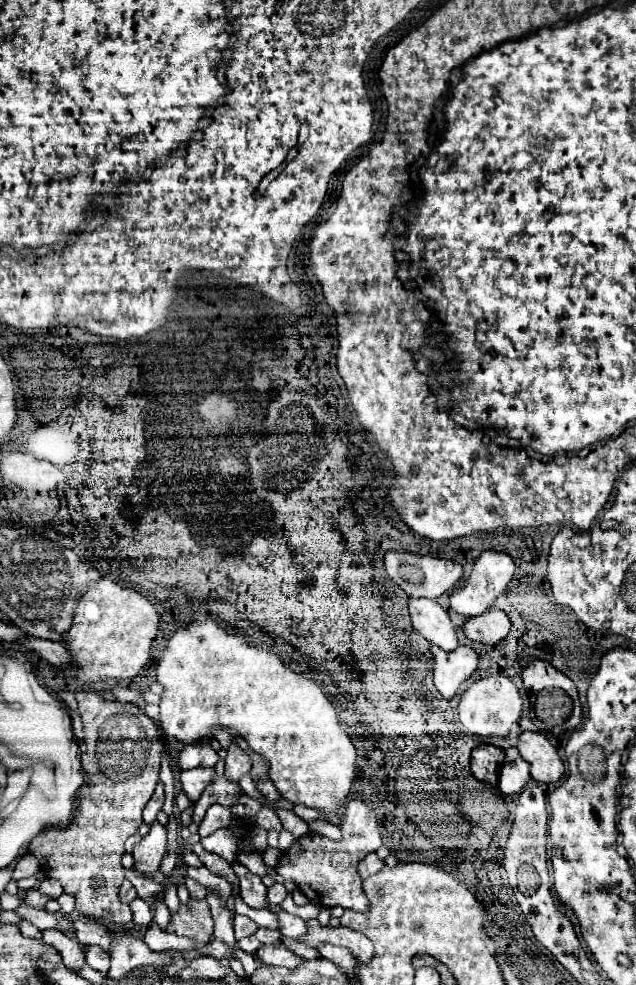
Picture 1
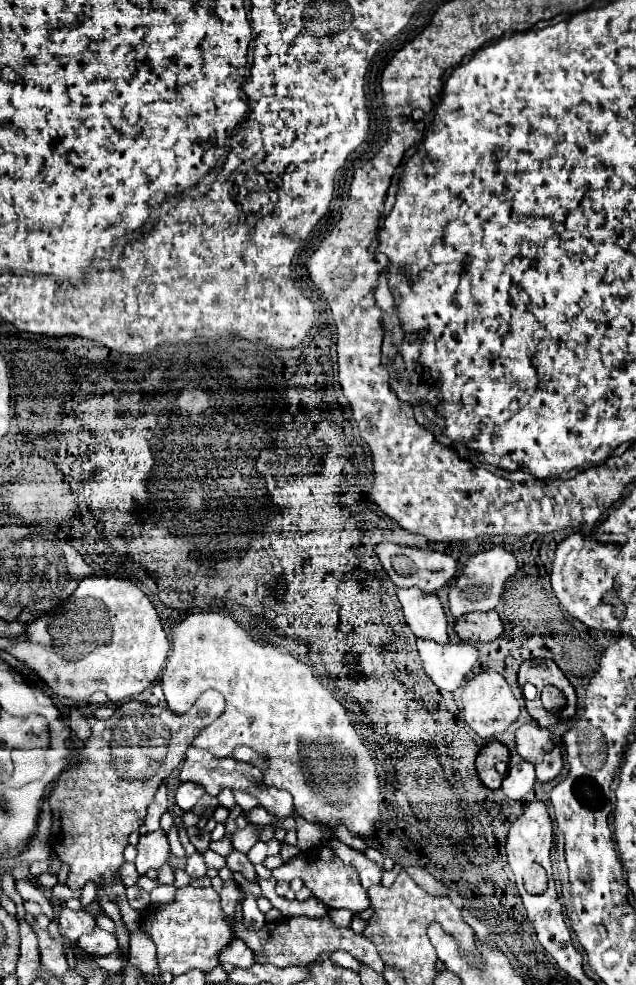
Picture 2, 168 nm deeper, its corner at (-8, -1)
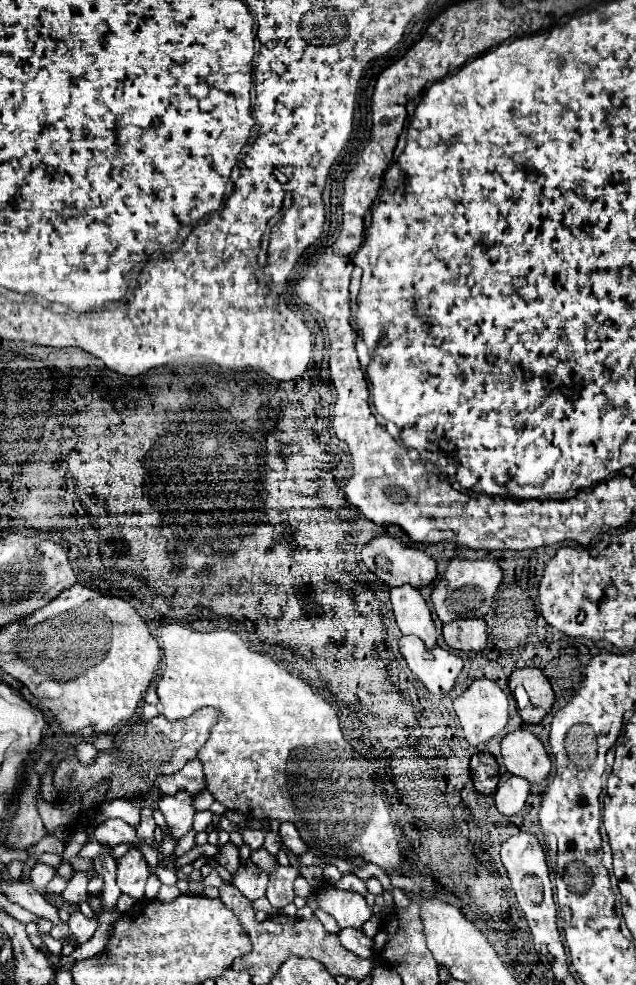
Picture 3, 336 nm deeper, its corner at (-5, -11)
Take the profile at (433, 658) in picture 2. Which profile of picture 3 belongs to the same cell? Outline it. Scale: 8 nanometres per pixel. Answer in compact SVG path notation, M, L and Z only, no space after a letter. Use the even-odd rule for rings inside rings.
M414 635L400 637L400 653L406 659L410 671L434 693L446 695L452 691L456 677L462 671L462 659L442 647L428 649L422 639Z

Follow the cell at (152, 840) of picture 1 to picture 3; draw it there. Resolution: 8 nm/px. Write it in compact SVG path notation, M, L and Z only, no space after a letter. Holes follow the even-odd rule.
M130 847L130 851L124 857L120 857L116 863L118 863L116 883L122 889L122 893L126 893L134 899L144 899L148 863L142 857L142 853L138 853L138 849Z

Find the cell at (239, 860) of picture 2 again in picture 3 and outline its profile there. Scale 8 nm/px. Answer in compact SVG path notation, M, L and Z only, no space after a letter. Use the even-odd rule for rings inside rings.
M232 843L220 845L220 849L218 849L218 853L214 855L214 859L216 859L216 863L218 863L218 865L222 865L222 867L224 867L226 871L230 871L230 873L238 871L238 867L240 867L238 847L236 847L236 845L232 845Z

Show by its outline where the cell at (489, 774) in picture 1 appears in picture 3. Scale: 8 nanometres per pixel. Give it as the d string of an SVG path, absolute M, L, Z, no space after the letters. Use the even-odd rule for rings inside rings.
M474 753L470 759L470 777L474 787L484 793L492 795L498 785L498 763L490 753Z

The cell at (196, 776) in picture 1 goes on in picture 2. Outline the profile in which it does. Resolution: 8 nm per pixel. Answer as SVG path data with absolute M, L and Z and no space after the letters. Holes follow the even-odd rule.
M183 781L175 793L175 803L183 809L183 811L191 811L199 799L205 795L205 789L199 783L193 781Z

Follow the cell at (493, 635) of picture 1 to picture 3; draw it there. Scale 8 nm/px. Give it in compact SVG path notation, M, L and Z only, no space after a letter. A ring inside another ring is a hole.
M460 619L444 625L444 641L458 651L482 651L486 647L484 619Z

